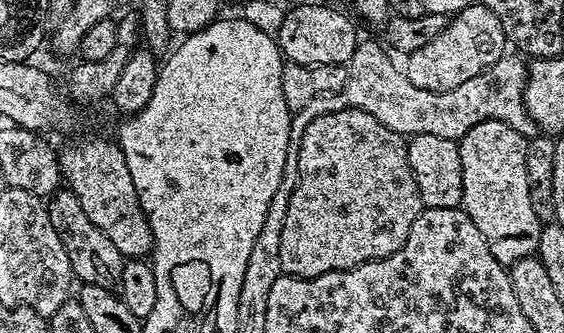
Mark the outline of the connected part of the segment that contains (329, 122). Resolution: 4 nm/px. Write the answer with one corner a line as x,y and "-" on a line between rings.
341,108
335,112
324,114
312,122
308,122
308,126
300,138
298,178
294,182
294,189
284,214
284,226
280,234
280,266
285,275
299,276
300,278
316,278
320,274
339,272
345,268
355,268
369,260
379,260
385,256
391,256
396,254
396,250
400,250
400,246
404,246
404,242
408,238
408,230
412,230
412,222
416,222
418,213
424,207
418,193
418,187
414,181
414,175
408,166
407,143
407,137
402,136
398,132
388,130
388,126
384,126
376,118
372,118
372,114
368,114
359,108

